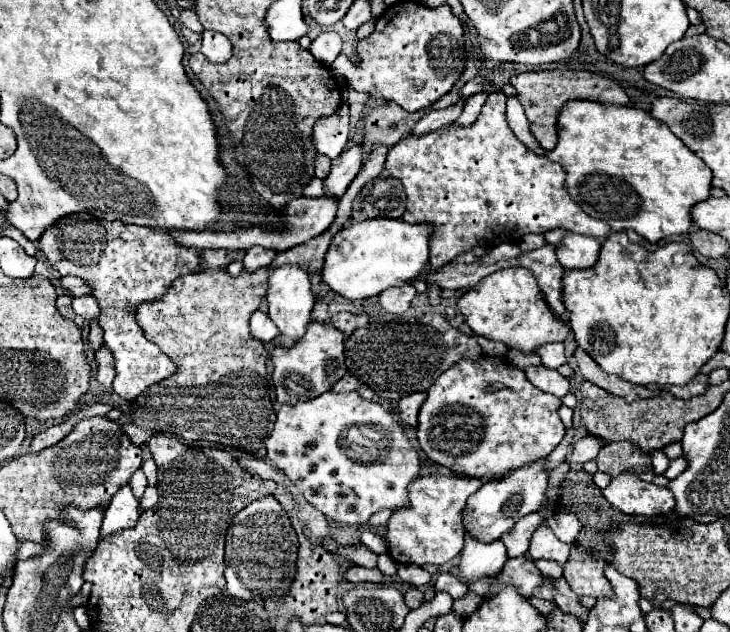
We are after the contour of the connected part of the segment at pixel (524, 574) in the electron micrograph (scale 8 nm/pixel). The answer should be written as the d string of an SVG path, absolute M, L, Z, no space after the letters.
M527 555L521 557L513 557L507 561L503 573L495 577L495 585L493 585L493 595L497 595L501 589L506 586L515 585L517 591L523 597L531 597L533 589L539 587L543 583L543 575L537 569L535 561L529 559Z

